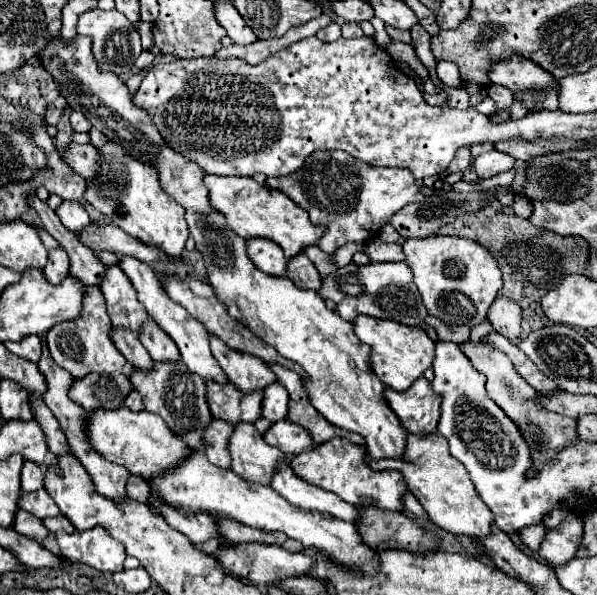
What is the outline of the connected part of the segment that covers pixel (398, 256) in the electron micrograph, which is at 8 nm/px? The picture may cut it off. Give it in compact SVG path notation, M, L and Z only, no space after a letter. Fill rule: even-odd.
M371 240L365 246L371 262L405 262L405 254L399 244L389 244L383 240Z

